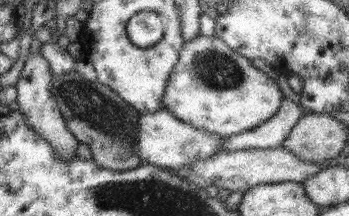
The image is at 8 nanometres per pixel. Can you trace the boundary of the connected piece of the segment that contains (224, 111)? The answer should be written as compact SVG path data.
M201 34L193 38L191 42L184 42L181 46L179 60L175 62L175 68L169 74L163 103L165 103L165 109L171 111L181 121L193 125L194 128L203 128L210 134L219 134L227 138L251 131L255 126L269 120L279 110L283 98L283 92L277 81L257 69L248 58L231 50L216 35Z

